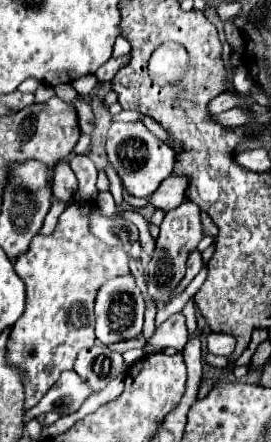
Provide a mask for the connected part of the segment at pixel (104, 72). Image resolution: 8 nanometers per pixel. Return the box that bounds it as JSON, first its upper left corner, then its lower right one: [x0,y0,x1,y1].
[95,55,129,81]

